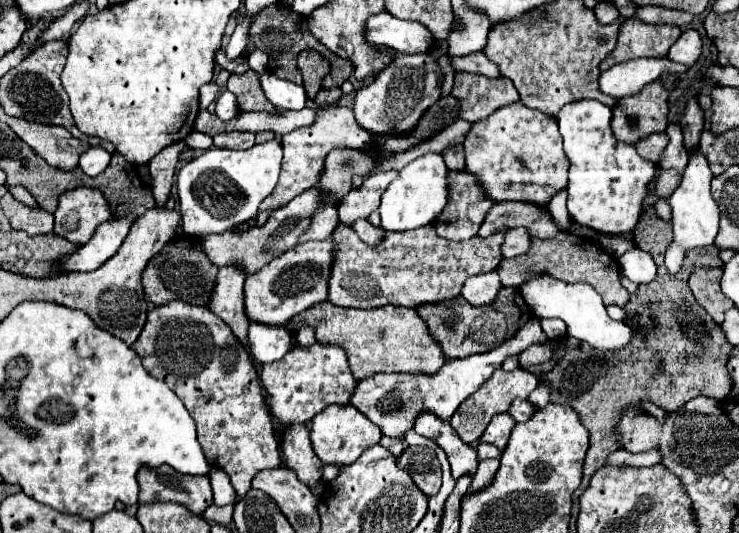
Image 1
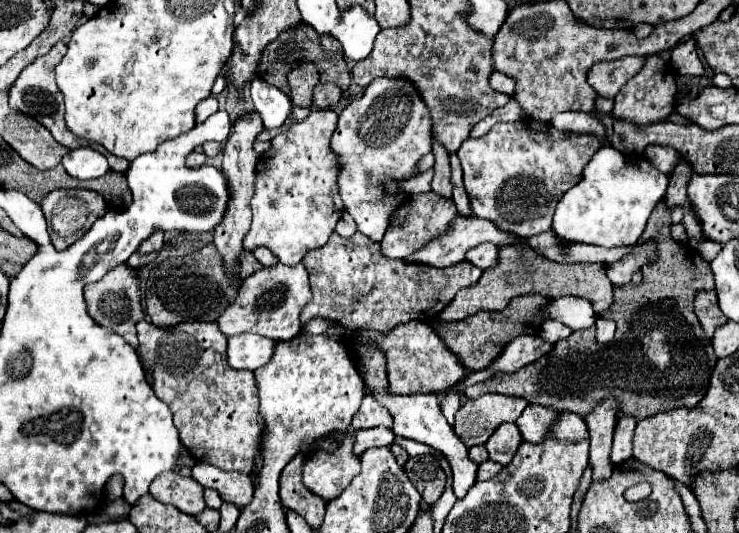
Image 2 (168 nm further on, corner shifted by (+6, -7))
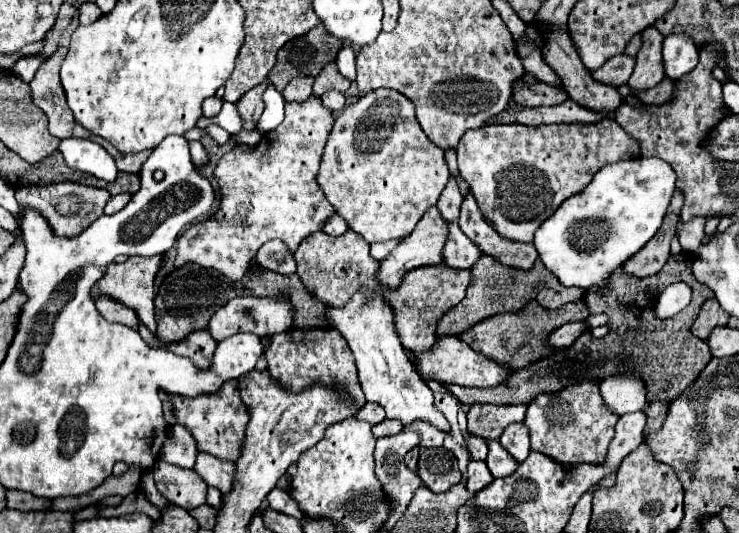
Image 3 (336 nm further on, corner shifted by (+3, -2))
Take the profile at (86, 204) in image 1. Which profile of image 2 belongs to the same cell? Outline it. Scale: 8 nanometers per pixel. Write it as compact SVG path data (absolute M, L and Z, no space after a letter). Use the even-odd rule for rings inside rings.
M54 190L42 198L42 212L48 222L48 232L56 250L64 250L84 236L92 224L106 214L106 200L92 190Z

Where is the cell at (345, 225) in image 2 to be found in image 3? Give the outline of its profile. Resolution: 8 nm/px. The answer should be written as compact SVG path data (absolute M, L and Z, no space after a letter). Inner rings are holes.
M335 213L335 215L333 215L333 219L325 225L325 229L323 229L323 231L325 231L325 233L329 233L329 235L335 235L335 237L337 237L337 235L343 235L347 229L349 229L347 221L345 221L341 215L337 215L337 213Z

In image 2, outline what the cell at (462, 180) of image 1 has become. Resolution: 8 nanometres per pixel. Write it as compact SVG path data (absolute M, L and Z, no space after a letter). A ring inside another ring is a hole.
M424 192L424 194L412 194L410 196L410 220L402 224L402 228L388 228L384 234L384 240L380 242L382 256L386 258L406 258L418 248L422 248L430 238L436 238L448 230L448 224L452 222L454 216L458 216L456 206L452 200L444 200L442 196L434 192Z

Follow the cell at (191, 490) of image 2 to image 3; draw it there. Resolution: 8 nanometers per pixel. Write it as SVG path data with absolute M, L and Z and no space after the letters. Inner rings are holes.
M159 459L153 465L153 477L157 491L169 503L179 505L187 511L205 503L207 483L193 469L183 469Z

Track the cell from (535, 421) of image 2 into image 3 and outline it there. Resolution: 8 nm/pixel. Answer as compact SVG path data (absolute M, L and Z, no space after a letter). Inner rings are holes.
M585 381L581 385L567 387L565 391L559 391L553 395L537 395L527 407L525 425L531 433L531 449L545 453L553 459L557 459L563 465L573 463L603 463L607 455L607 447L615 435L615 423L619 415L613 415L601 395L599 385L593 381Z

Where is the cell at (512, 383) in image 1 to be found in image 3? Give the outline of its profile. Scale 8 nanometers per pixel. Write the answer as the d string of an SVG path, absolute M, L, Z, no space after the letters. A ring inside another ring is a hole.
M475 403L467 411L469 433L499 439L501 431L515 421L523 421L527 405L493 405L493 403Z

